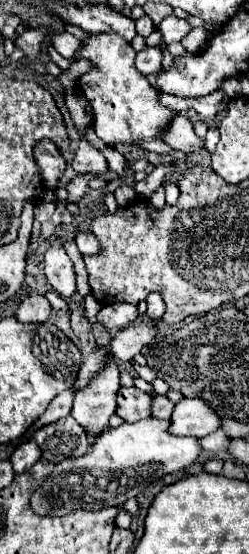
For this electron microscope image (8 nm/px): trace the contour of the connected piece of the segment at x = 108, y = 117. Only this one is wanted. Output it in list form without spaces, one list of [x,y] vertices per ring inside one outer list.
[[[116,33],[92,35],[88,41],[84,41],[84,49],[78,51],[76,57],[90,59],[94,63],[94,69],[82,75],[76,87],[80,87],[84,97],[88,97],[96,115],[94,131],[104,143],[116,145],[162,139],[162,135],[168,131],[170,121],[176,117],[176,111],[160,103],[160,91],[152,87],[148,79],[134,67],[136,51],[128,41]]]

